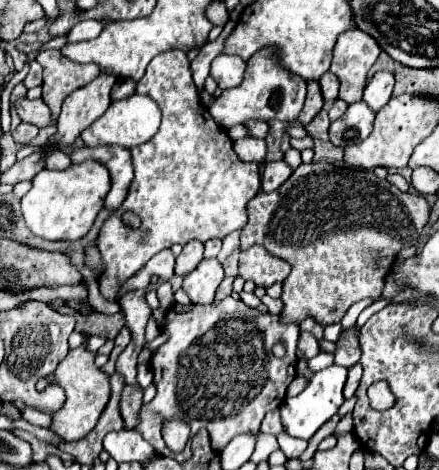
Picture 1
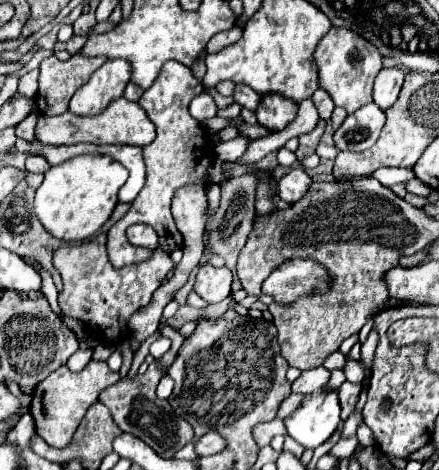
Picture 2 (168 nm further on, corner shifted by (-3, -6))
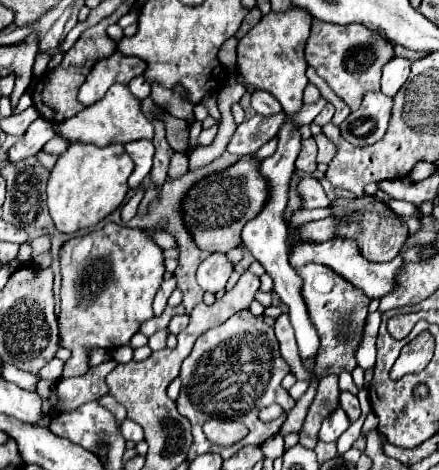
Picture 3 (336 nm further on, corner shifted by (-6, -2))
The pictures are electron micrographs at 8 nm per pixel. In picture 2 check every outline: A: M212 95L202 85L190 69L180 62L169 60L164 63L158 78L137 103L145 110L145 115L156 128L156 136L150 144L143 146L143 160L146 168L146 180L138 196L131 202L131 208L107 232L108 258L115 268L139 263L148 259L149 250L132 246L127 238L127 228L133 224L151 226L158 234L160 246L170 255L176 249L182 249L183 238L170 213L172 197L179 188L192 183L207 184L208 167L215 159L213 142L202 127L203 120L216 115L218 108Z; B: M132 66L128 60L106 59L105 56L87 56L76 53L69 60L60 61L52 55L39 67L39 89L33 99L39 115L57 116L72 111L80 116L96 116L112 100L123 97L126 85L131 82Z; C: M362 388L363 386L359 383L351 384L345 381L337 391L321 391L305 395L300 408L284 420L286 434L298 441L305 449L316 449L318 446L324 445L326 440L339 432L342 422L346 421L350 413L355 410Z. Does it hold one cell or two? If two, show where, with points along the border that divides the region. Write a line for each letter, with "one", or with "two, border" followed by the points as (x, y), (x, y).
A: two, border (205, 90), (198, 93), (188, 104), (189, 113), (201, 122)
B: two, border (107, 59), (71, 96), (68, 102), (69, 110)
C: two, border (337, 390), (340, 419), (342, 421)

